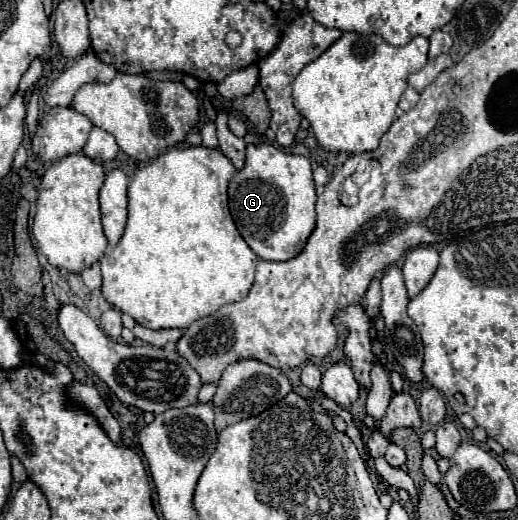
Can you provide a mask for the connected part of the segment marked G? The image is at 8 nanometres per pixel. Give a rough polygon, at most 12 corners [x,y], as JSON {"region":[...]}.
{"region":[[249,145],[233,221],[267,261],[303,251],[317,221],[309,159]]}

